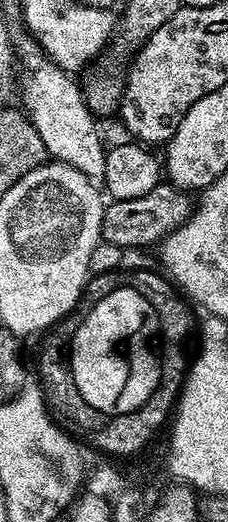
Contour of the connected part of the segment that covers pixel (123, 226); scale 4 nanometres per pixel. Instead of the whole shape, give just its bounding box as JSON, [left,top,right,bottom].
[102,181,193,249]

